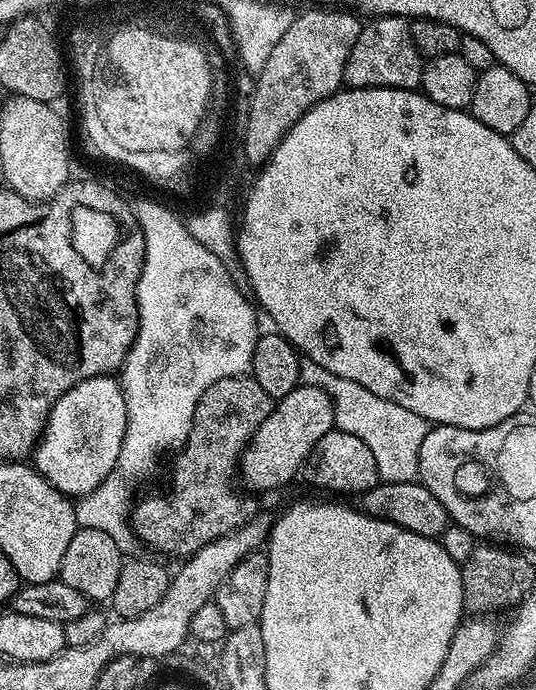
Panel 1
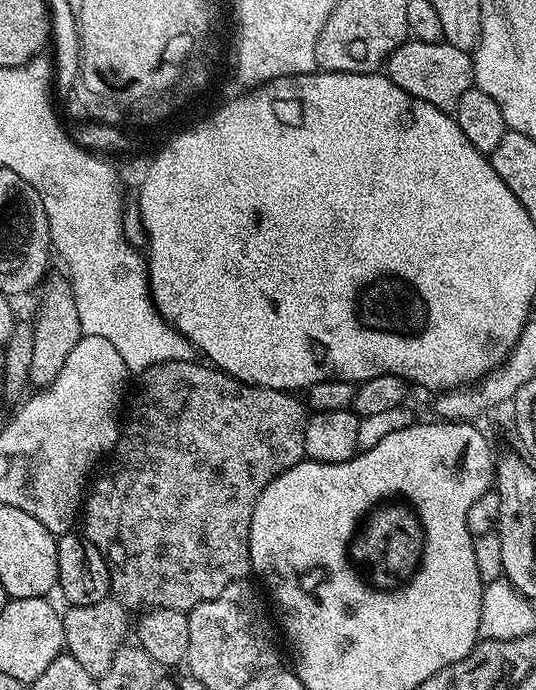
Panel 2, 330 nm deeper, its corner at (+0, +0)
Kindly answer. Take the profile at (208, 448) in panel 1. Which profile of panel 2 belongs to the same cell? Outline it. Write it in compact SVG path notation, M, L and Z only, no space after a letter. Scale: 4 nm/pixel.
M171 360L149 368L139 377L140 389L132 400L132 409L128 412L128 421L123 421L120 429L120 439L110 453L107 461L108 469L95 477L90 491L82 504L82 520L84 516L83 535L87 536L108 563L108 573L112 583L110 592L125 608L165 608L188 612L198 602L210 602L210 598L218 598L226 586L235 580L244 580L249 575L252 559L250 558L250 522L254 518L254 506L262 494L262 490L271 480L278 478L286 470L305 459L304 455L304 425L306 423L306 408L300 404L291 392L279 392L273 388L263 388L253 384L243 384L227 376L219 368L207 363L196 364L192 360Z

